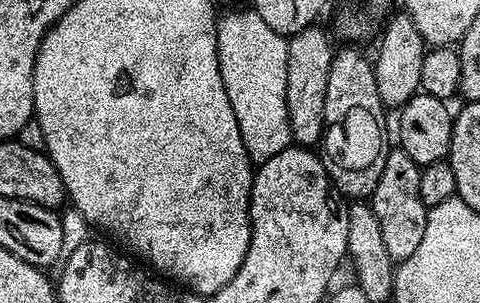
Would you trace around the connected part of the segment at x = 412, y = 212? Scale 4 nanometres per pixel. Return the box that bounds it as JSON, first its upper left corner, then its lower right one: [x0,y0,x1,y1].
[369,146,427,262]

